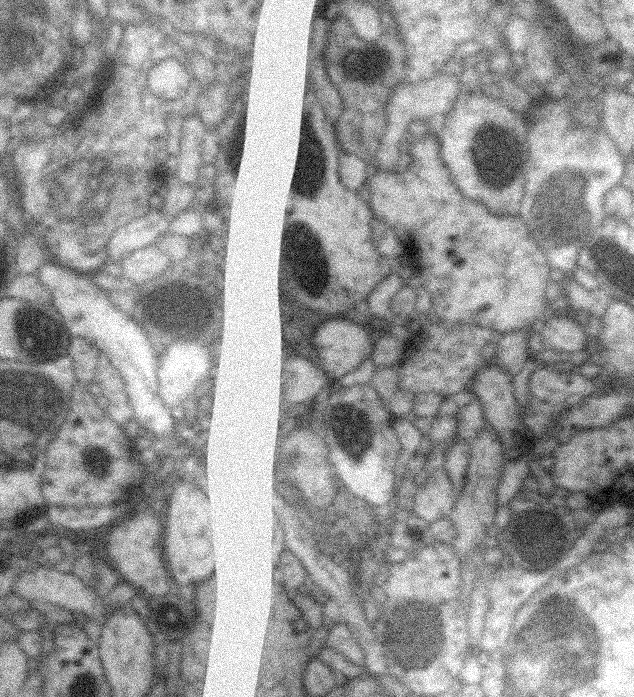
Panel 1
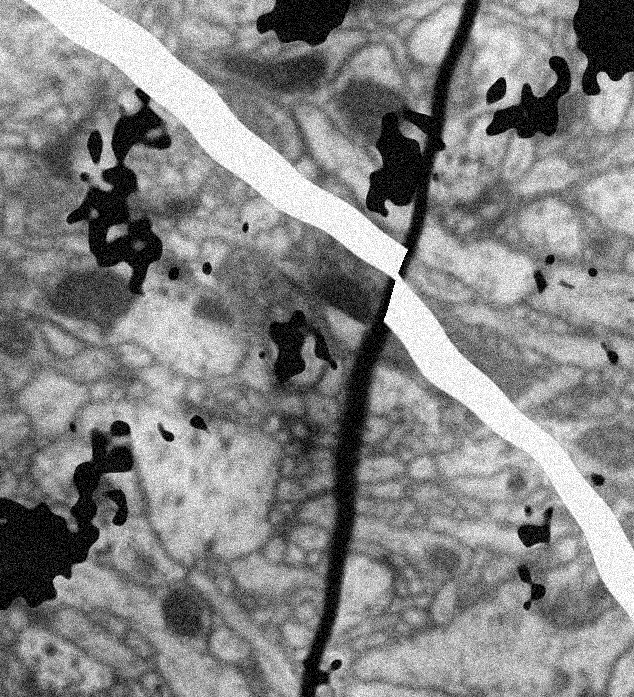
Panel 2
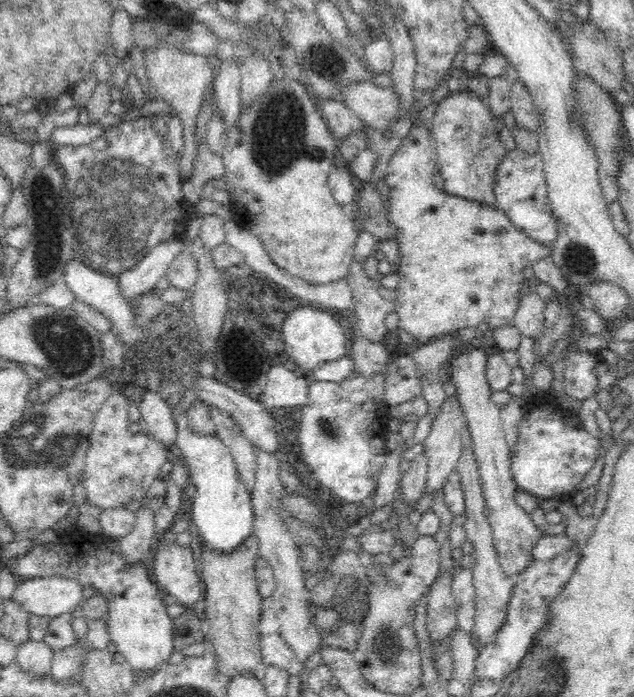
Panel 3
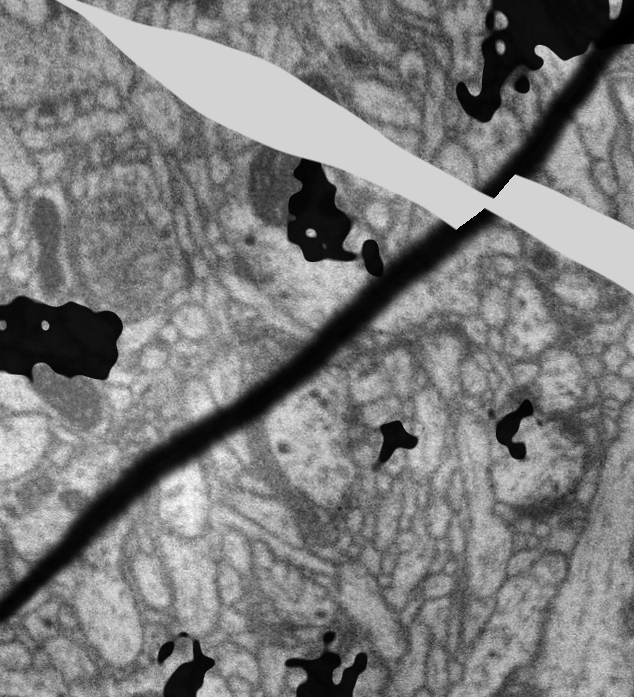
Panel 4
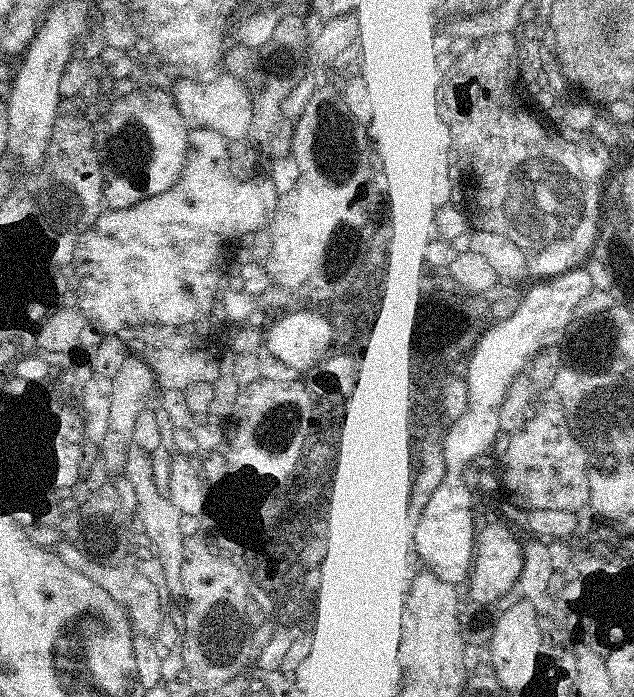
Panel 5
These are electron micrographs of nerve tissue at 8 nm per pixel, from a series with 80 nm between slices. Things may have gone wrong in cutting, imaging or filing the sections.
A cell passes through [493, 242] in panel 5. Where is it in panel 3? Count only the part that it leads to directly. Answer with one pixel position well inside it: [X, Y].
[144, 278]

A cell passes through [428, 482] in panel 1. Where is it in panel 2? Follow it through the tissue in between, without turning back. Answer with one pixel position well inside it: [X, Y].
[383, 467]

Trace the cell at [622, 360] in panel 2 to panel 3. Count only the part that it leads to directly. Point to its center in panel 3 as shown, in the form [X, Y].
[274, 651]

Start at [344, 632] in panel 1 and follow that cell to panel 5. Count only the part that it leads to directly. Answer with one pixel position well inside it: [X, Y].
[270, 659]

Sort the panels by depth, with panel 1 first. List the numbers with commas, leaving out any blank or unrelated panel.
1, 5, 2, 3, 4

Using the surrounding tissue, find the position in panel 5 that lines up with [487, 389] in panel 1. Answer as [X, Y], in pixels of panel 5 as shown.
[136, 385]

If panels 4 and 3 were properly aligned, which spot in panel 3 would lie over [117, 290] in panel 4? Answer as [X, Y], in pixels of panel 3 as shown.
[114, 248]

